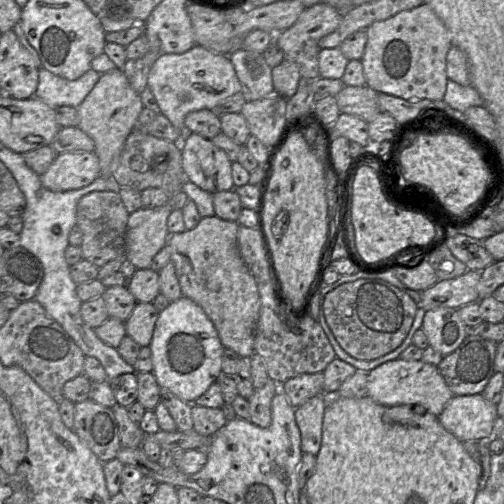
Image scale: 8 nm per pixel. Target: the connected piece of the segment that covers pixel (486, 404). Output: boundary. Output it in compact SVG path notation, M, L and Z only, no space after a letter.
M481 394L453 396L438 420L461 442L489 440L497 419L497 405Z

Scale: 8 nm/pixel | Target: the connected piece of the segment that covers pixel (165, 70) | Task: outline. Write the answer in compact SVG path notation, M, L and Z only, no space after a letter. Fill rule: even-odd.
M195 45L181 54L159 55L149 71L147 86L156 98L160 113L180 131L187 131L184 119L188 113L201 109L211 110L228 97L241 92L241 84L228 55L215 53L201 45Z

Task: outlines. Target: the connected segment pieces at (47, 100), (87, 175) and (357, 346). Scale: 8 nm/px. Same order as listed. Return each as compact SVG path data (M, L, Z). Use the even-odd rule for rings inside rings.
M38 67L38 71L39 82L34 97L54 109L62 106L77 108L100 78L100 74L92 69L75 80L55 75L44 67Z
M85 151L58 154L48 170L41 175L42 186L54 192L76 190L90 185L101 175L99 159L95 153Z
M361 278L328 292L322 307L340 346L356 359L373 360L400 346L411 329L418 304L385 280Z

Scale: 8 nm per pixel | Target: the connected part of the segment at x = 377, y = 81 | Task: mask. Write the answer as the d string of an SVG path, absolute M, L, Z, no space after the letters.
M427 3L376 21L366 31L367 43L361 62L367 86L408 101L443 100L448 81L446 56L452 46L451 38Z

